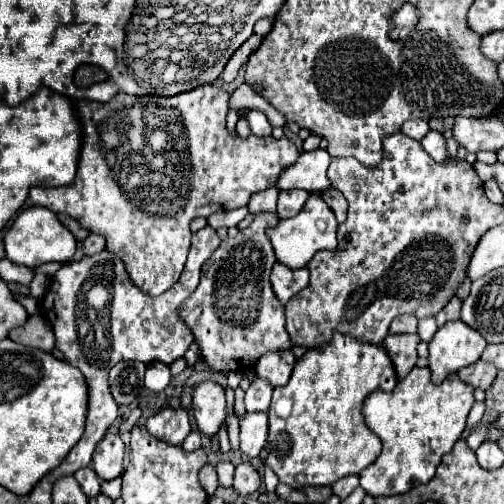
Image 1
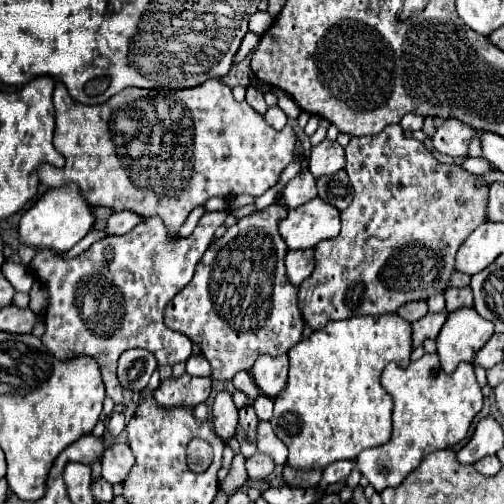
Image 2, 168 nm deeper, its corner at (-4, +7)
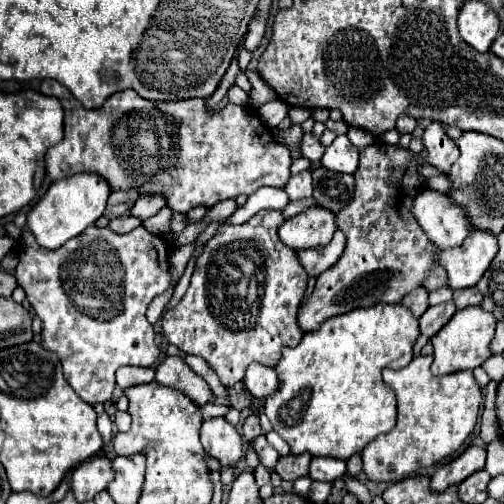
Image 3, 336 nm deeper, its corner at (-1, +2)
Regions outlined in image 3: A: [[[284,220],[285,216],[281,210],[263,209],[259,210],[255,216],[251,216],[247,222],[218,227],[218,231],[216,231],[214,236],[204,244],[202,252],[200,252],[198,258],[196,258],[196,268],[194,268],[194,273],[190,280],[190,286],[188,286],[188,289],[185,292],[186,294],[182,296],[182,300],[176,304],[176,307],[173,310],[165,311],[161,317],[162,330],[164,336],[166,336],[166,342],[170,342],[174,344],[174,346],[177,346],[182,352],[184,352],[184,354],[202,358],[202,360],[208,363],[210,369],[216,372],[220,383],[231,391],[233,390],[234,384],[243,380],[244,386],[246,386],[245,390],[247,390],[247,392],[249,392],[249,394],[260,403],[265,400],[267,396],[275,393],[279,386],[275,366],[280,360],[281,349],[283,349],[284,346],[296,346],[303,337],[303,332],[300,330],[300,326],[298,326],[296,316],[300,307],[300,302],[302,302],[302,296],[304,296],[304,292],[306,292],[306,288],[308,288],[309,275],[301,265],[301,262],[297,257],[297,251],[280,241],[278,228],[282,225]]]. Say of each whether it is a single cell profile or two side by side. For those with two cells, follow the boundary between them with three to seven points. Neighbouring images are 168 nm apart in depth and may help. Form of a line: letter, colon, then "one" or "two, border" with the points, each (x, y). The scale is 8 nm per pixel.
A: two, border (274, 367), (254, 361), (245, 369), (243, 379)

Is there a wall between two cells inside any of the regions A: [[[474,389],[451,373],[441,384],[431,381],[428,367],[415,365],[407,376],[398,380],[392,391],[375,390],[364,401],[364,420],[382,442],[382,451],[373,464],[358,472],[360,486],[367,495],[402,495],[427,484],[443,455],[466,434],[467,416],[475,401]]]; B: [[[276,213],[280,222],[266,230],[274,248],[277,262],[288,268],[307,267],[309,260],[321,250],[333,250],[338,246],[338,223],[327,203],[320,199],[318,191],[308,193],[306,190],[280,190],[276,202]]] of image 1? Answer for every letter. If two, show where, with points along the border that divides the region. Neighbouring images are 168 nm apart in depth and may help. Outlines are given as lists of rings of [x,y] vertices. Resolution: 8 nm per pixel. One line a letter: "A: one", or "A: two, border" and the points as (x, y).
A: one
B: two, border (310, 193), (304, 205), (296, 214), (280, 219)

